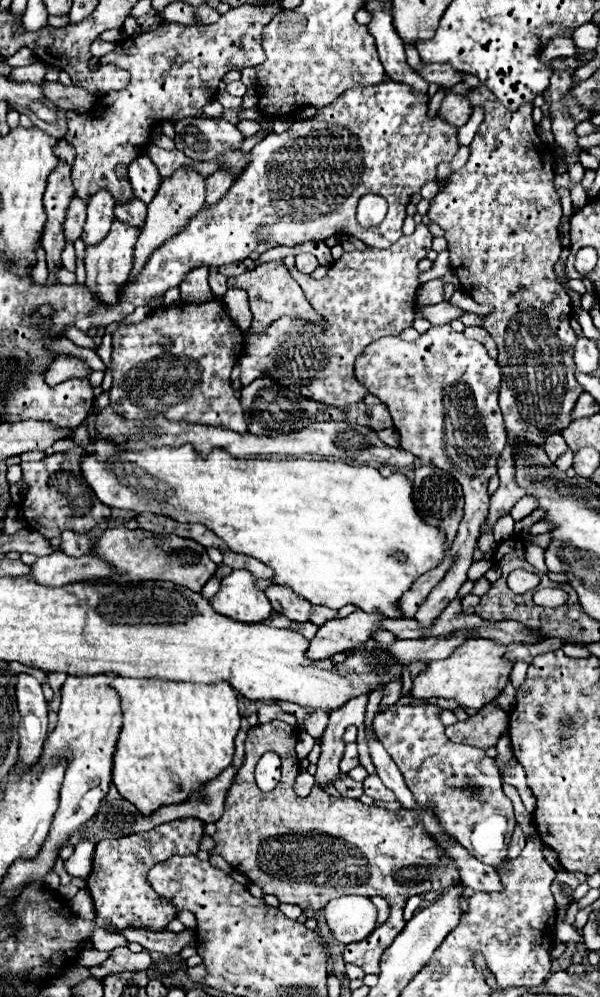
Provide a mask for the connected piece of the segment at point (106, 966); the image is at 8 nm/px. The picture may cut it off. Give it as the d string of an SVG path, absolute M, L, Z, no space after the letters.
M116 947L104 963L92 967L92 977L102 981L104 977L108 977L108 973L146 971L150 965L152 965L152 957L146 951L132 953L128 947Z

